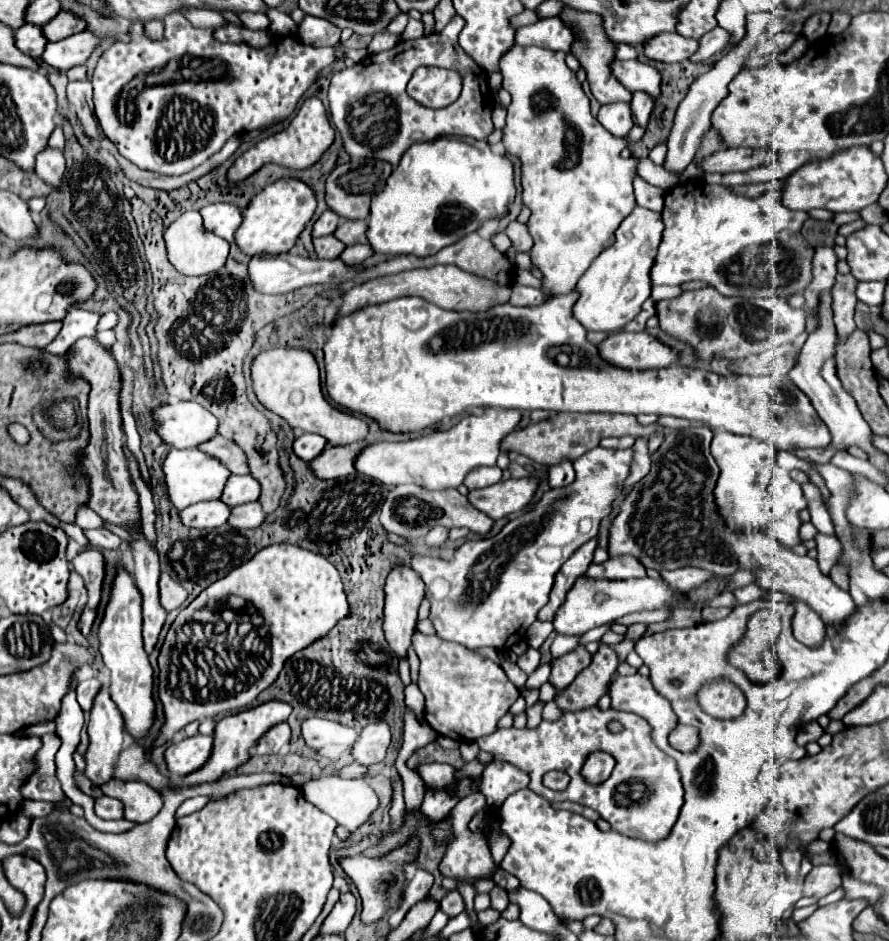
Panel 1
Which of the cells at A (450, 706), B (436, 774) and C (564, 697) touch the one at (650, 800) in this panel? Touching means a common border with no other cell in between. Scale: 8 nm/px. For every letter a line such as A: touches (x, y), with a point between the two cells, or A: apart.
A: touches (485, 735)
B: apart
C: touches (580, 709)

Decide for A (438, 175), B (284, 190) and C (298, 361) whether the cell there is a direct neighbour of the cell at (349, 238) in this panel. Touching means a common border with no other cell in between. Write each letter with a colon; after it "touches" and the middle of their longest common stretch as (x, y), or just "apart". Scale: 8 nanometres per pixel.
A: touches (367, 230)
B: apart
C: apart

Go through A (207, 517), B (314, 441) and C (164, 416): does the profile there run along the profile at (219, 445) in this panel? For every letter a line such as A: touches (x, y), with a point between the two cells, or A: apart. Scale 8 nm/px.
A: apart
B: apart
C: touches (207, 440)

